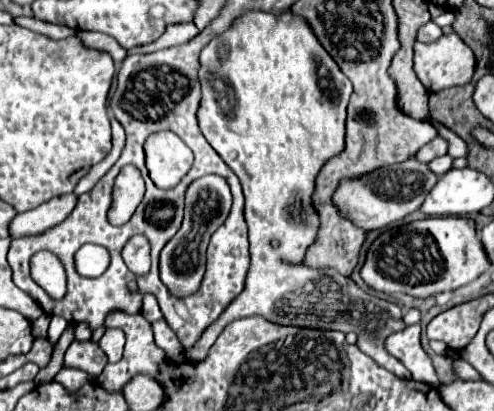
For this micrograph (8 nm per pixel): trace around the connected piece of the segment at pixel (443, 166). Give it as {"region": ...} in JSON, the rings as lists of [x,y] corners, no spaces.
{"region":[[[441,156],[441,158],[431,160],[429,166],[431,166],[431,170],[435,170],[437,174],[445,174],[445,172],[449,172],[449,170],[453,168],[453,158],[451,158],[451,156]]]}

